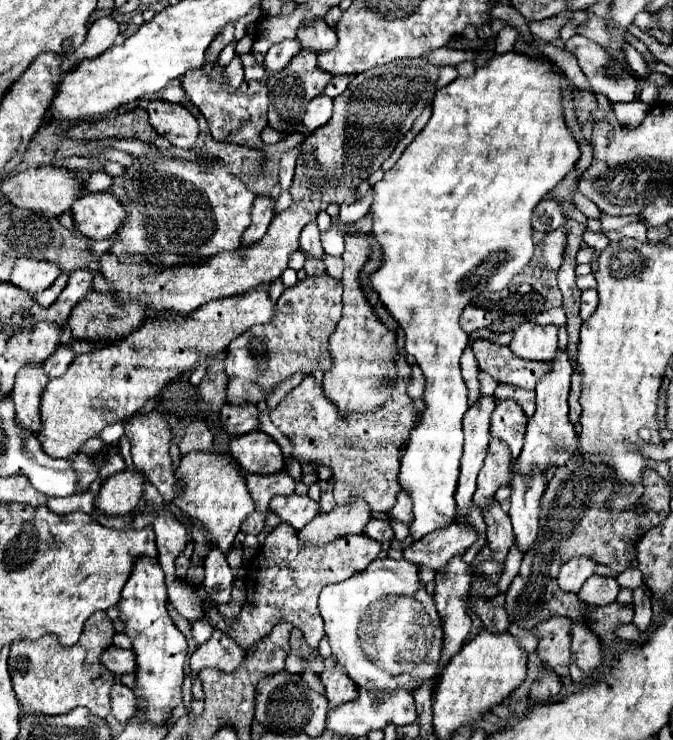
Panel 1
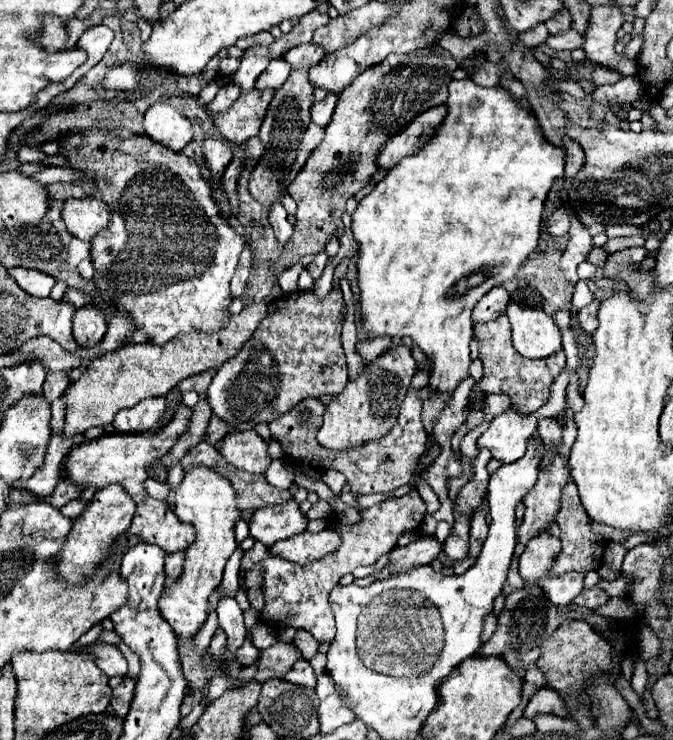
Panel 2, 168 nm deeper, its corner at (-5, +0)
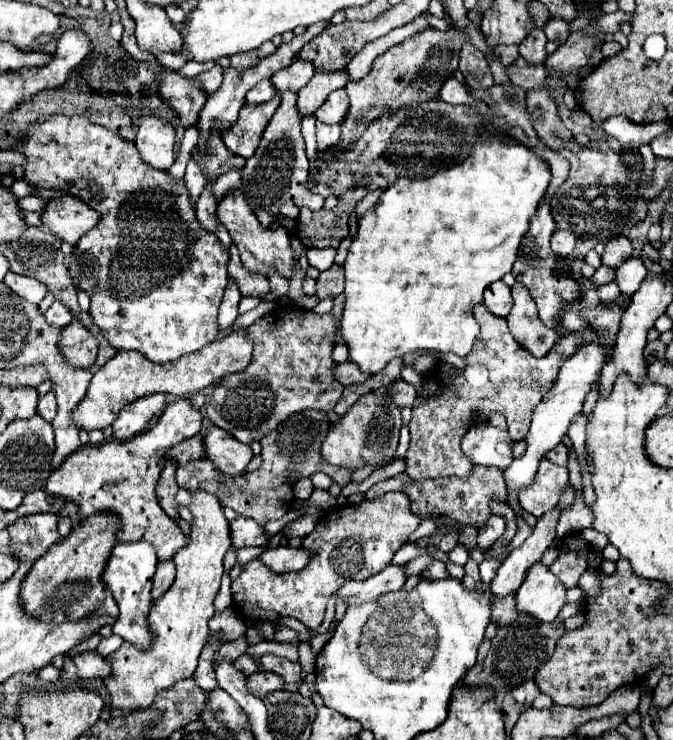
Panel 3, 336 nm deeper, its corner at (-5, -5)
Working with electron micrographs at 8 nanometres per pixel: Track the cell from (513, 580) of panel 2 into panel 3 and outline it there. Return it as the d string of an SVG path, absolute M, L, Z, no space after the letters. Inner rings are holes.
M511 593L509 597L501 597L493 603L493 617L491 621L495 621L499 627L513 623L517 617L517 607L515 607L515 593Z

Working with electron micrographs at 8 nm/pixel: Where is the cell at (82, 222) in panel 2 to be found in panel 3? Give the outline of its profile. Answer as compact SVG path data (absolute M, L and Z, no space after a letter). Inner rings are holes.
M73 195L53 197L43 213L43 225L71 245L77 245L77 241L97 223L99 213Z

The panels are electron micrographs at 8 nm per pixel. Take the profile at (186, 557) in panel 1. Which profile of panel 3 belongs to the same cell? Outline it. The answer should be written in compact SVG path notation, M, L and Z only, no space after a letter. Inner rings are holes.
M167 559L167 561L159 561L157 563L157 573L153 577L153 599L159 599L175 581L175 563L173 559Z

